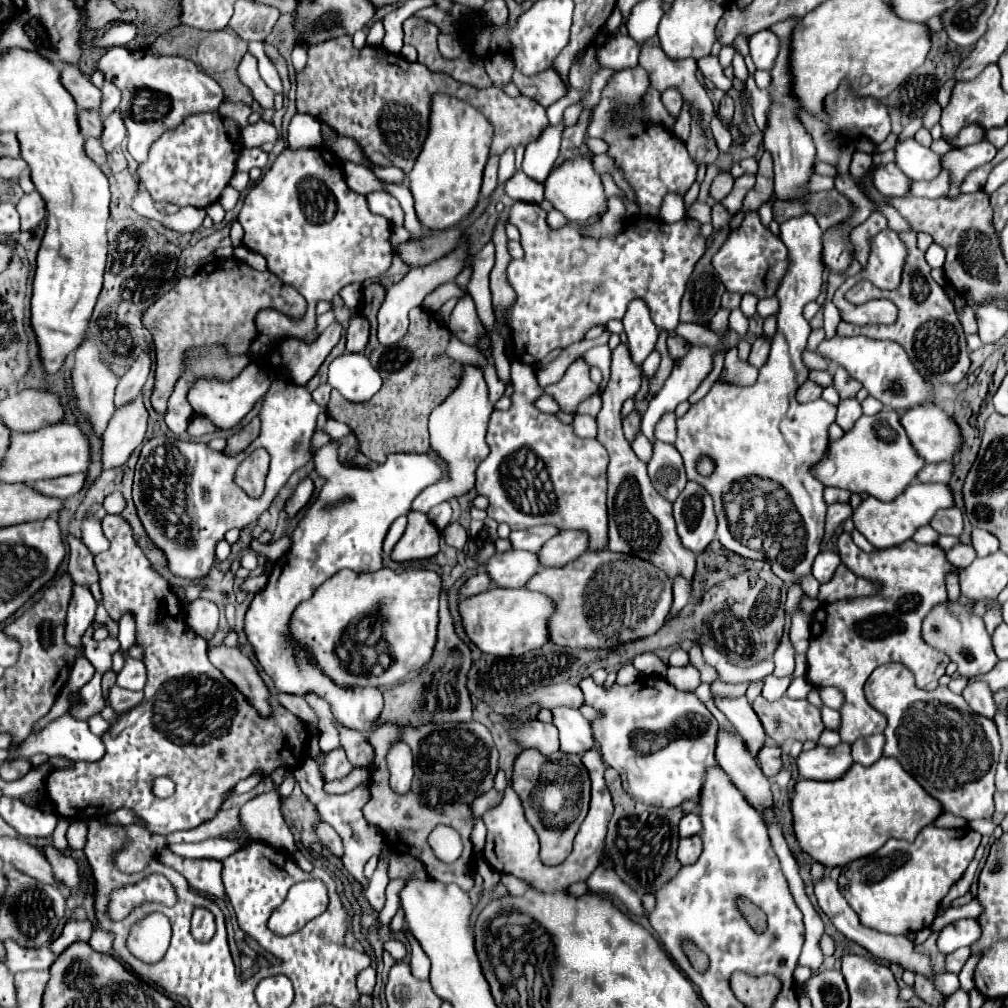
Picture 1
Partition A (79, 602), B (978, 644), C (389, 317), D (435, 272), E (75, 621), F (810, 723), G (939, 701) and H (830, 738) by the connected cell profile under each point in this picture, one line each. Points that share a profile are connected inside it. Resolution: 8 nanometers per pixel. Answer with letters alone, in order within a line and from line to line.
A E
B
C D
F
G
H

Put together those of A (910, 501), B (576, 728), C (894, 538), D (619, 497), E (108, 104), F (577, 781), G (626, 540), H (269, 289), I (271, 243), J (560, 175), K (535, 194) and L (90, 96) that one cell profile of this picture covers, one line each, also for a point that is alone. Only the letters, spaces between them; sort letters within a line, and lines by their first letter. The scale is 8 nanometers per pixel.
A C
B
D G
E
F
H
I
J
K
L

